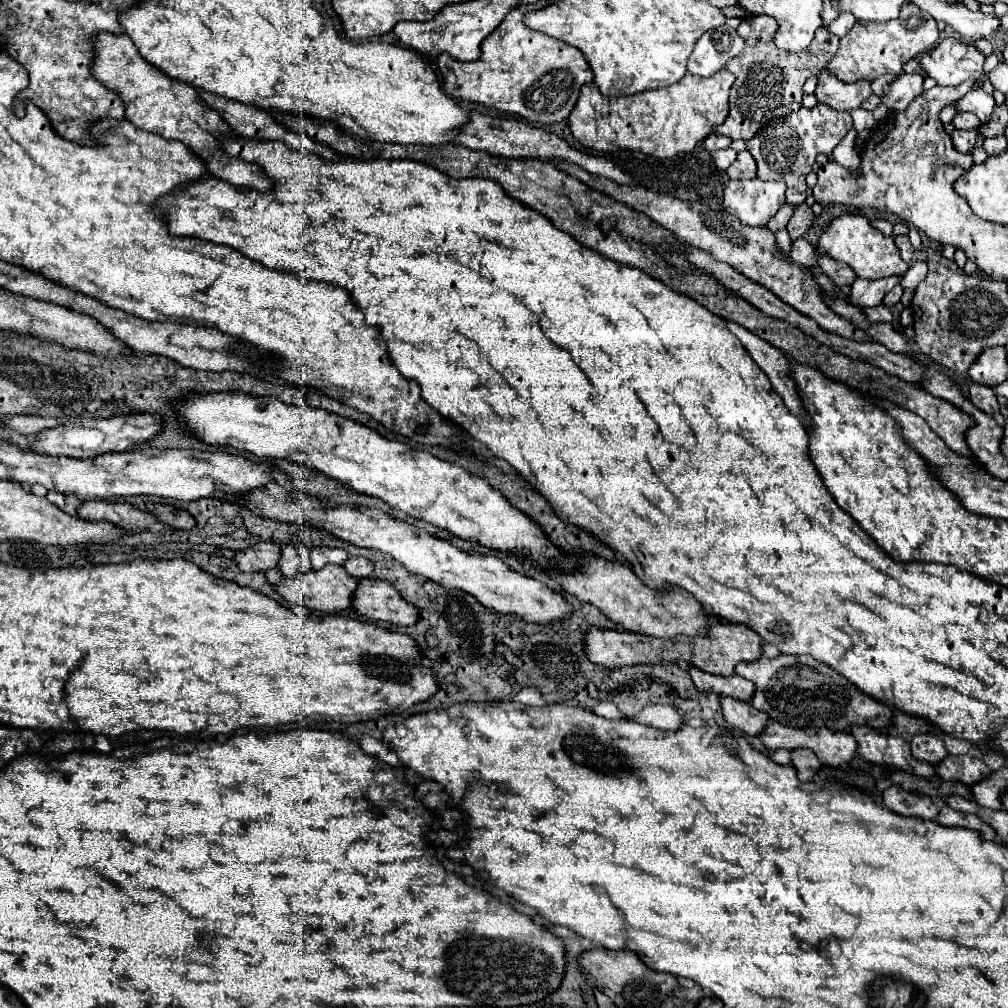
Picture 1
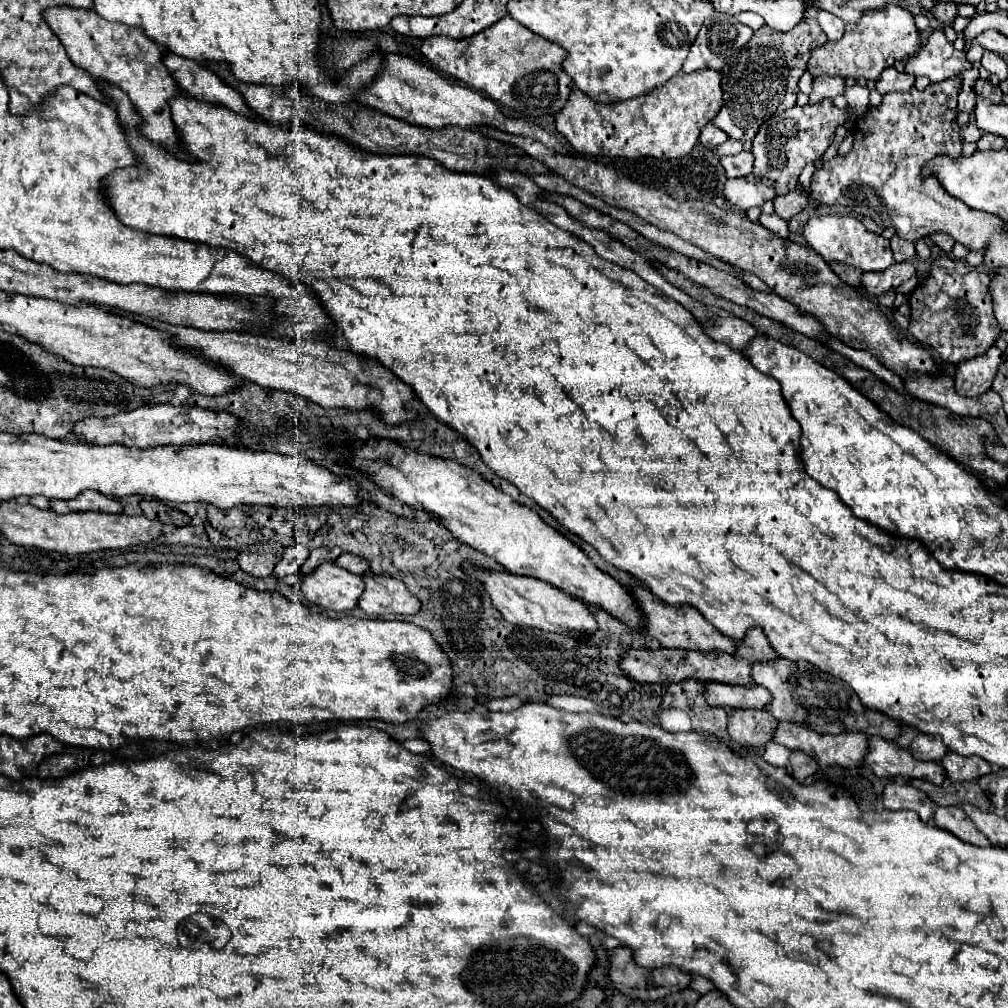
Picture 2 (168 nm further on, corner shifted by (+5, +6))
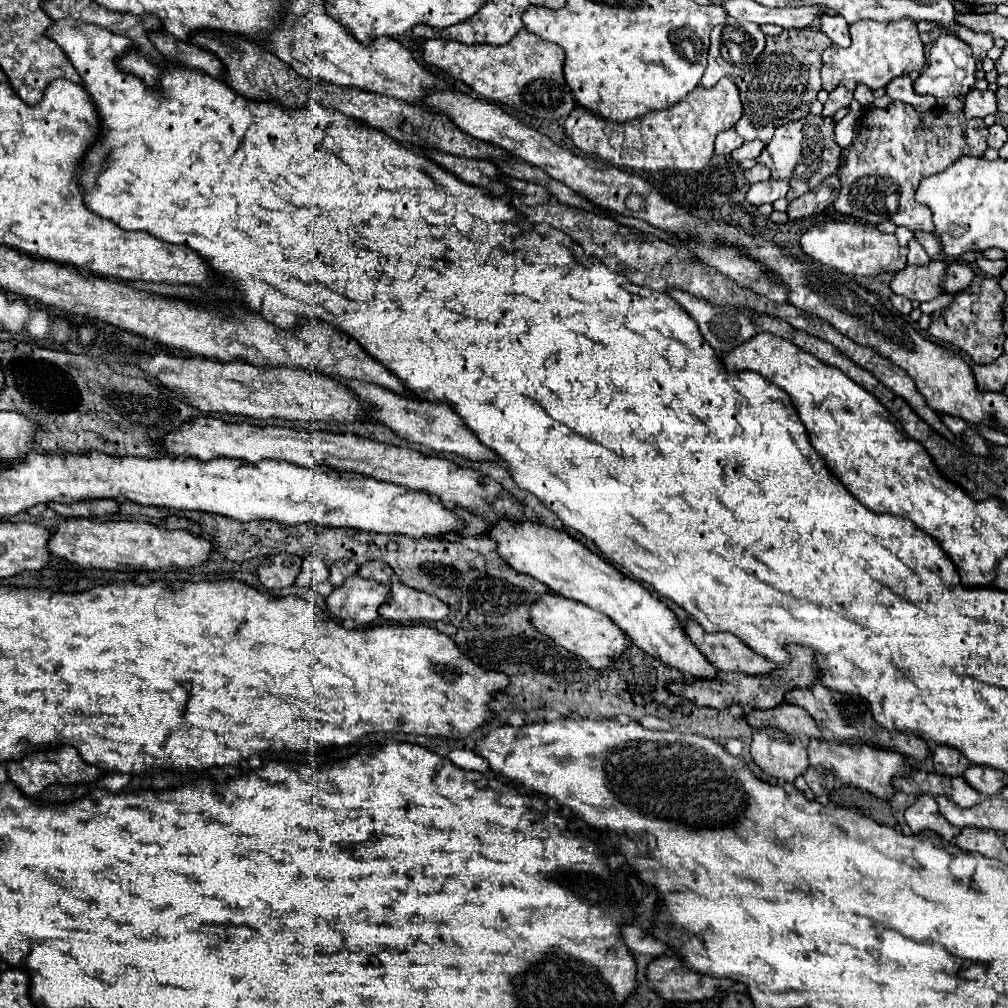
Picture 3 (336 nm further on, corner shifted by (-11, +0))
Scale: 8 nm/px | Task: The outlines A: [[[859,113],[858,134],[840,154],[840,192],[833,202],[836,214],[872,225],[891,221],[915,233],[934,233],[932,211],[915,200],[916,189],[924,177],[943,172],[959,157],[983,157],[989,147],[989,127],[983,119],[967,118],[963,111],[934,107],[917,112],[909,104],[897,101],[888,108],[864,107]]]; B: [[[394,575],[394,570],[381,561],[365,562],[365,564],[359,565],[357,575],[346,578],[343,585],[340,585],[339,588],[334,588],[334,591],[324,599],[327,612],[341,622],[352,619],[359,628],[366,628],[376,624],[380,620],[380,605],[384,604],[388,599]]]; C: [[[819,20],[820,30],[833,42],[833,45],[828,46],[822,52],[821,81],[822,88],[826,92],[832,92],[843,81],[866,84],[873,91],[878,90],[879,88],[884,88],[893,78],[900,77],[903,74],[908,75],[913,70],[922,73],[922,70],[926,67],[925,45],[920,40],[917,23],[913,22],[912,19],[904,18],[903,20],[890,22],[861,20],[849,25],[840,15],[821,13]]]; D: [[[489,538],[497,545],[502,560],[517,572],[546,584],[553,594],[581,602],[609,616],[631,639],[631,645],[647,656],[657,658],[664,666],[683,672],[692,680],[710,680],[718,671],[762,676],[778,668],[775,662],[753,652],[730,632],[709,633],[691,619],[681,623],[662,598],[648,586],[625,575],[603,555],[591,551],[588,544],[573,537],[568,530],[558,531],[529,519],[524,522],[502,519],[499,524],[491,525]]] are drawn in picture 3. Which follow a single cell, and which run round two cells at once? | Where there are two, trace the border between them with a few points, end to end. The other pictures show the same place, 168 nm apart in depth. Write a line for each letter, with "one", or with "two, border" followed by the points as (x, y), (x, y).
A: one
B: two, border (356, 575), (365, 579), (390, 583)
C: two, border (849, 25), (849, 44), (845, 47), (833, 45)
D: two, border (683, 623), (682, 626), (688, 638), (718, 670)

